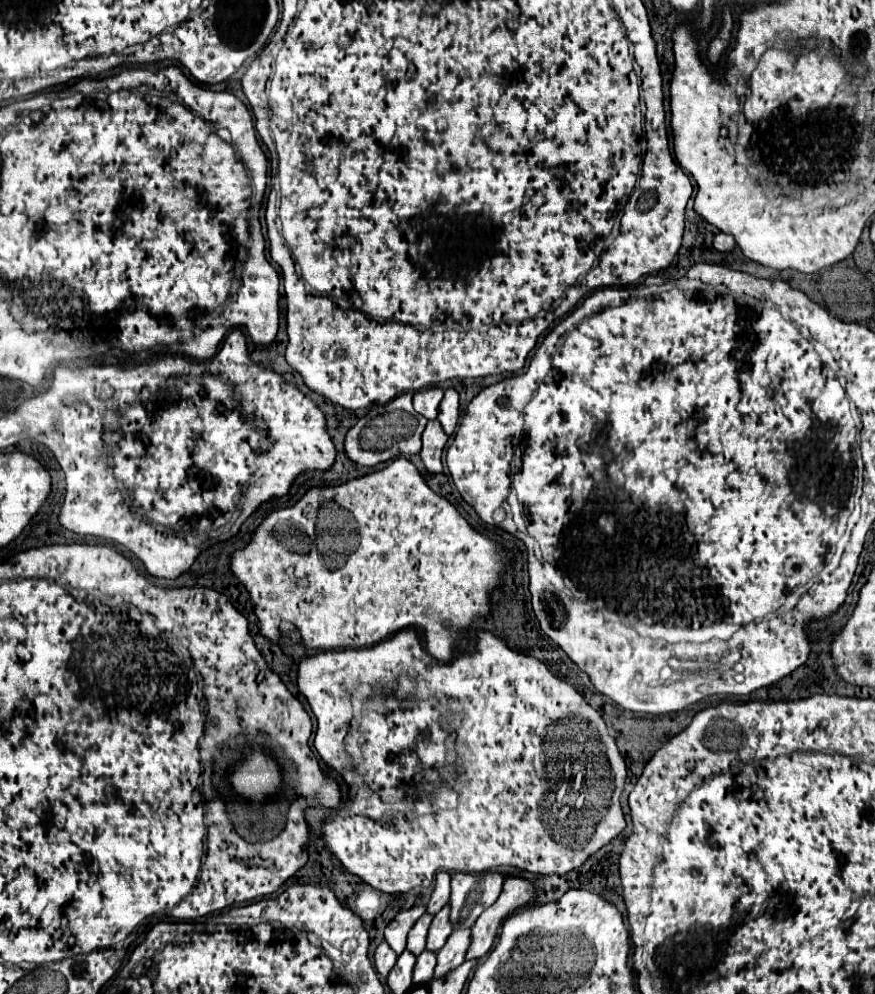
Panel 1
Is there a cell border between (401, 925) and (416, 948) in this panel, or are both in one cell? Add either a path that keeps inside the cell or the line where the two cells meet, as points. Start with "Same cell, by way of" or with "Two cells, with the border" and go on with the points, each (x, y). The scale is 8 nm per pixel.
Two cells, with the border (406, 950), (409, 931), (417, 922), (417, 919), (426, 912)

